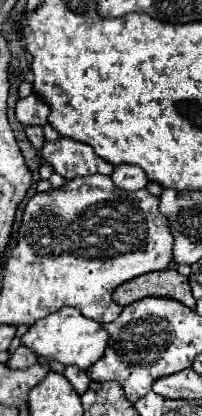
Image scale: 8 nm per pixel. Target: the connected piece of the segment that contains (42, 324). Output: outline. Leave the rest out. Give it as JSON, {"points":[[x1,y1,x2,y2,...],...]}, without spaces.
{"points":[[62,308,30,326,28,332,22,336,22,344,44,358,52,358,62,364,74,364,82,370,88,370,88,366,92,366,104,356,104,350,108,346,108,332,98,322,84,318,80,310]]}

